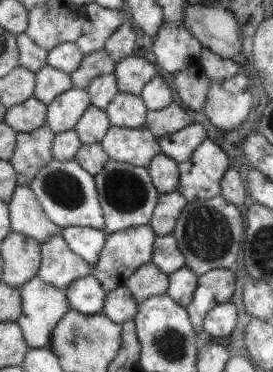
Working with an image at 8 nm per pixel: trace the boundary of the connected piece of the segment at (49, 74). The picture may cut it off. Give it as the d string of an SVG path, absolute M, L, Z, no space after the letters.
M46 64L39 73L36 73L36 92L34 97L41 100L48 106L72 88L71 78L68 73L61 72L60 69L55 69L53 66Z

